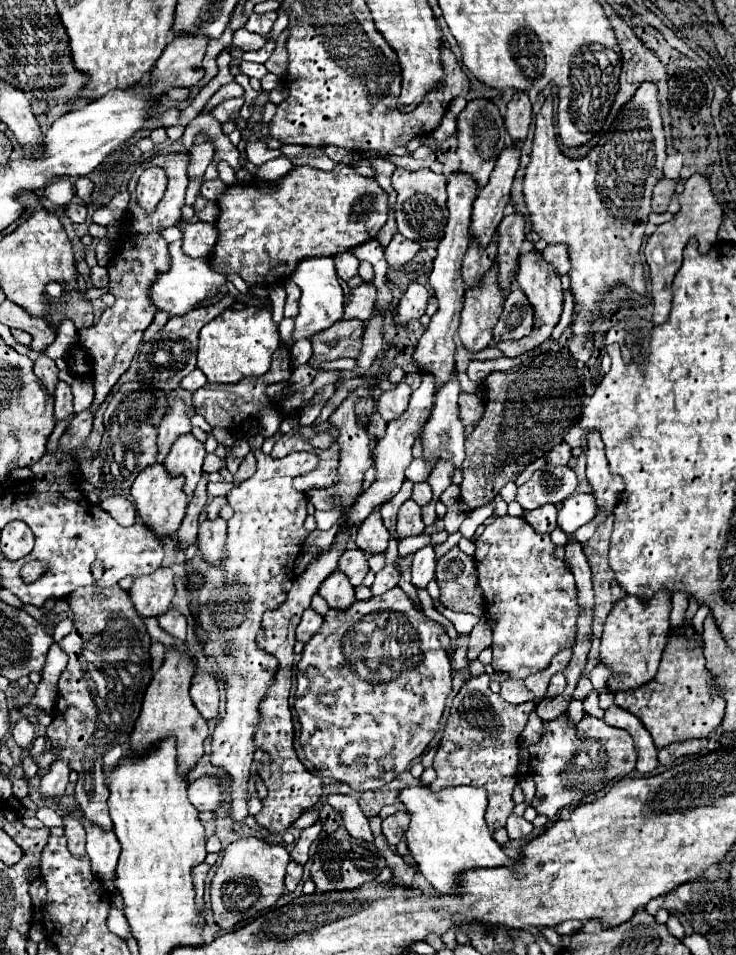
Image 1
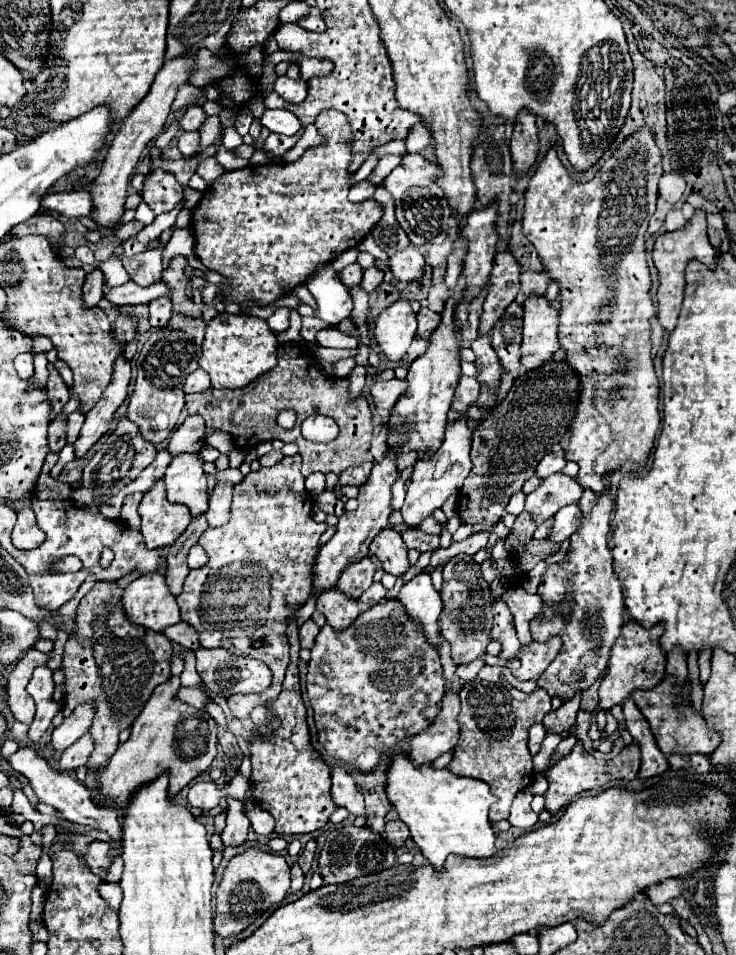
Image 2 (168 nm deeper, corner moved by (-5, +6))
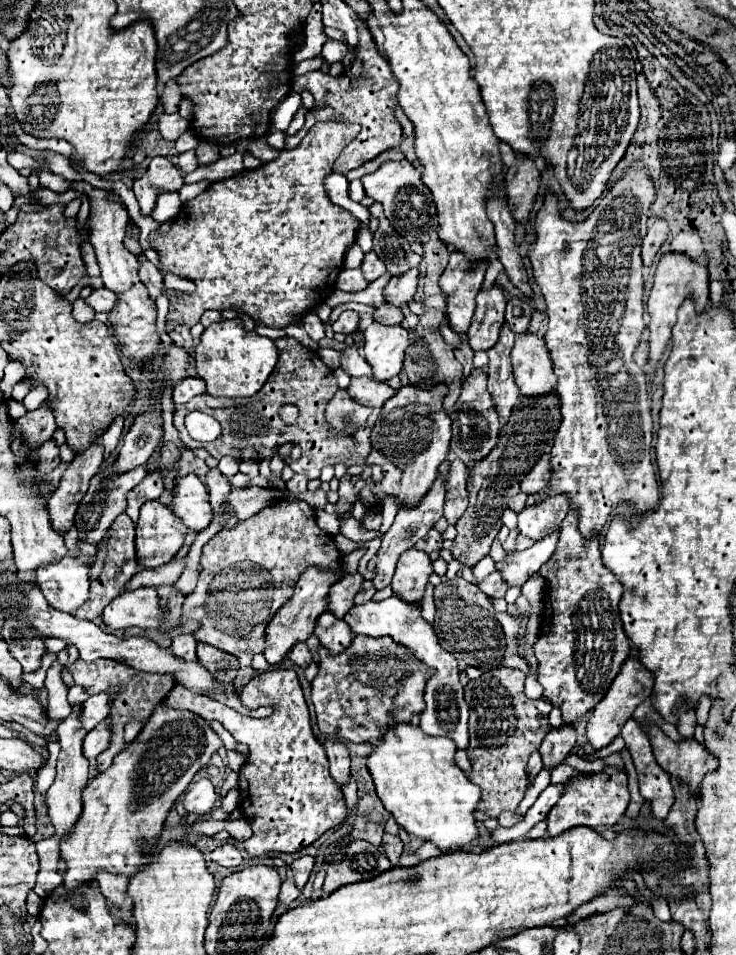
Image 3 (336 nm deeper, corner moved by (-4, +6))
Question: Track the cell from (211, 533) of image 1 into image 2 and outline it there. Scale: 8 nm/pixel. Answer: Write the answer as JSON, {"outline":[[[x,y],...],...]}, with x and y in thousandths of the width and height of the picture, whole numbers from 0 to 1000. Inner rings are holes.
{"outline":[[[296,504],[285,518],[285,531],[280,535],[285,552],[299,552],[313,543],[313,527],[315,527],[315,506]]]}

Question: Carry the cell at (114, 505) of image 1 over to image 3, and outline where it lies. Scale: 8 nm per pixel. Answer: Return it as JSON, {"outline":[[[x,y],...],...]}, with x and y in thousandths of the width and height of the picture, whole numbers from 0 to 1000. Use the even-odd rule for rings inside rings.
{"outline":[[[208,493],[183,512],[178,512],[173,516],[173,533],[170,533],[170,537],[178,541],[181,548],[189,541],[192,529],[200,527],[200,525],[216,523],[219,516],[221,516],[221,512],[224,510],[221,510],[221,497],[219,497],[219,493]]]}

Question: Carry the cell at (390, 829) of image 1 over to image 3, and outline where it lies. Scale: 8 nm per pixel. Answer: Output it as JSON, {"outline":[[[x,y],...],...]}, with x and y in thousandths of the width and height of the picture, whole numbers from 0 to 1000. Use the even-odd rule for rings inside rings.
{"outline":[[[523,872],[523,874],[520,874],[520,887],[523,887],[523,895],[526,895],[526,899],[531,902],[531,906],[539,908],[539,906],[542,906],[542,897],[545,897],[545,893],[548,893],[548,883],[545,883],[545,879],[542,879],[539,874]]]}

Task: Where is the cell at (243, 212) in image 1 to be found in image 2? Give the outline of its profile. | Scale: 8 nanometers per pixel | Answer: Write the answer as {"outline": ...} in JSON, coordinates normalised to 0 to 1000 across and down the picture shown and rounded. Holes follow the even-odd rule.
{"outline":[[[446,114],[432,120],[427,131],[438,141],[438,150],[432,154],[416,156],[399,171],[337,173],[299,183],[299,187],[277,200],[274,210],[261,221],[258,240],[266,248],[266,269],[280,282],[310,290],[302,305],[318,317],[345,313],[351,319],[364,319],[378,311],[397,307],[397,303],[413,296],[438,275],[454,273],[465,263],[486,257],[516,231],[516,225],[522,225],[522,221],[516,221],[516,213],[508,208],[492,213],[473,210],[473,198],[481,181],[473,179],[478,160],[470,143],[478,141],[470,120]]]}

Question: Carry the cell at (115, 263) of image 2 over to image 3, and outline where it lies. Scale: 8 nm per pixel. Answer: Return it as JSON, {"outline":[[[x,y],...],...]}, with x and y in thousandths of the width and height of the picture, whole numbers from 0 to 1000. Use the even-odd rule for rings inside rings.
{"outline":[[[273,188],[262,193],[250,193],[250,195],[242,200],[247,215],[251,215],[254,210],[268,206],[268,204],[281,198],[284,193],[285,192],[281,188]]]}

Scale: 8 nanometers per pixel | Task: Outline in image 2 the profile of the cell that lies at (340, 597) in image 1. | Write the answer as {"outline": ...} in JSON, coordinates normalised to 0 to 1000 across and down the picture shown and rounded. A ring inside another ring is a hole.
{"outline":[[[457,615],[432,623],[429,638],[443,644],[443,650],[454,659],[473,657],[489,644],[489,631],[484,627],[473,627],[473,623],[467,623],[467,619],[457,619]]]}

